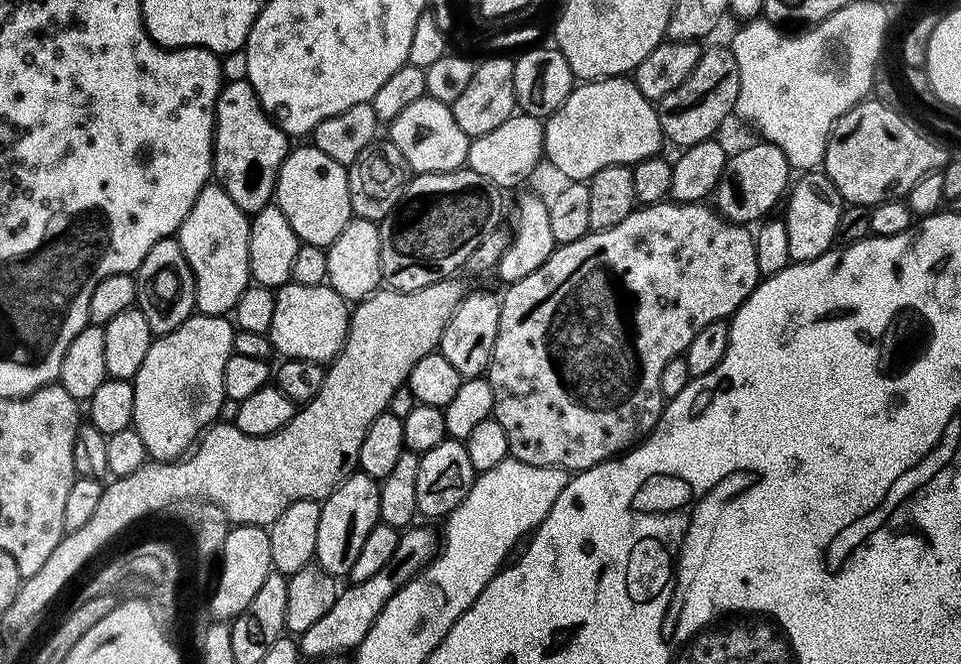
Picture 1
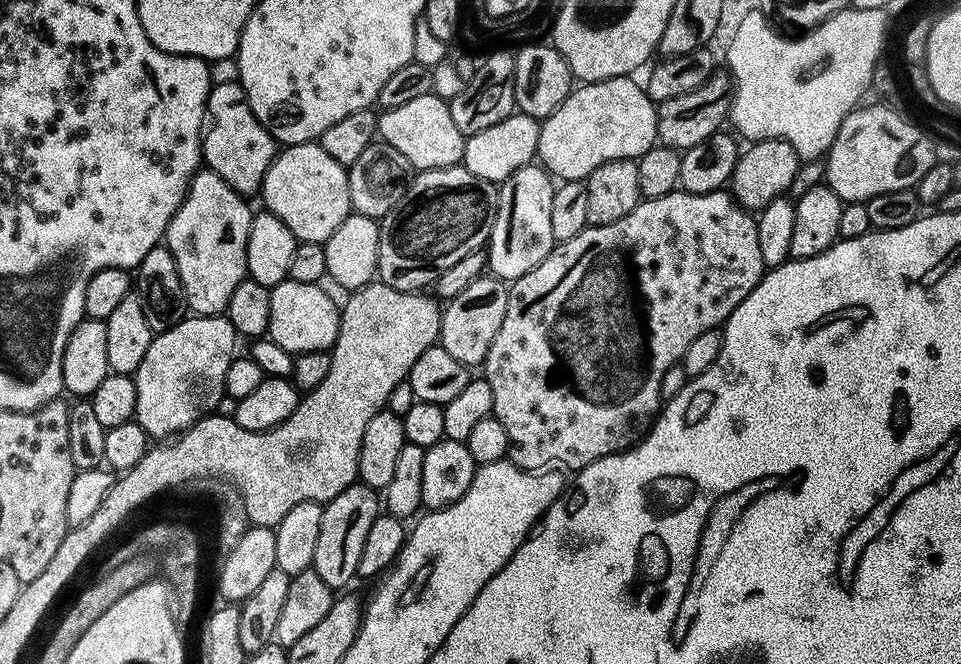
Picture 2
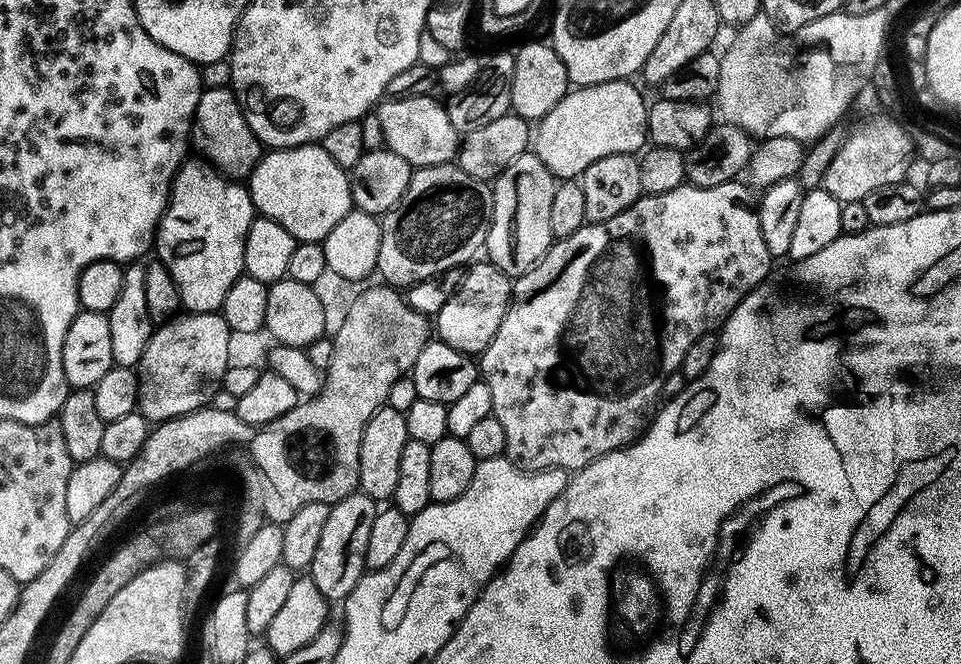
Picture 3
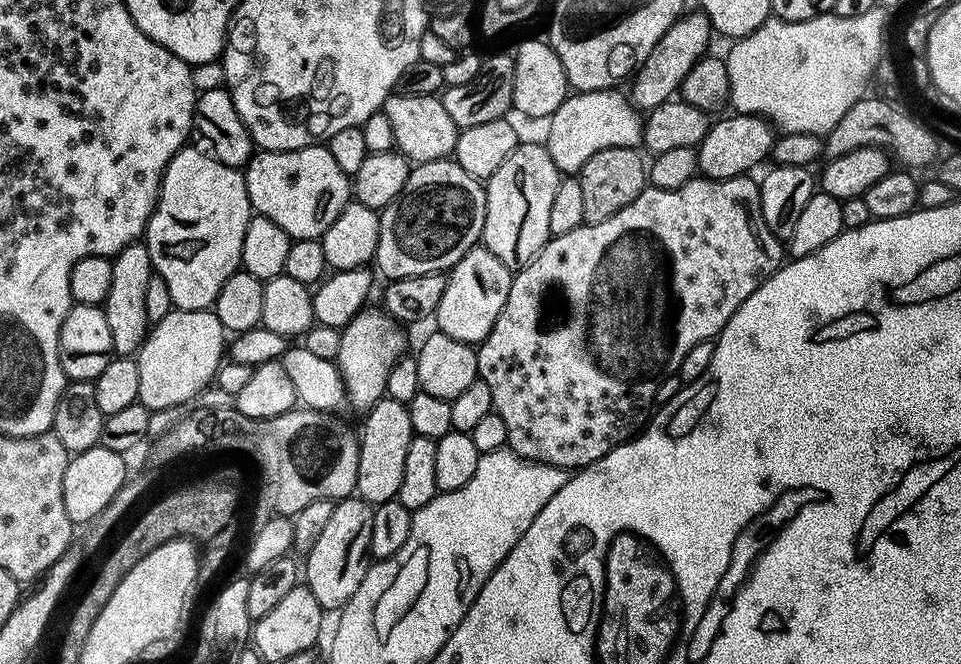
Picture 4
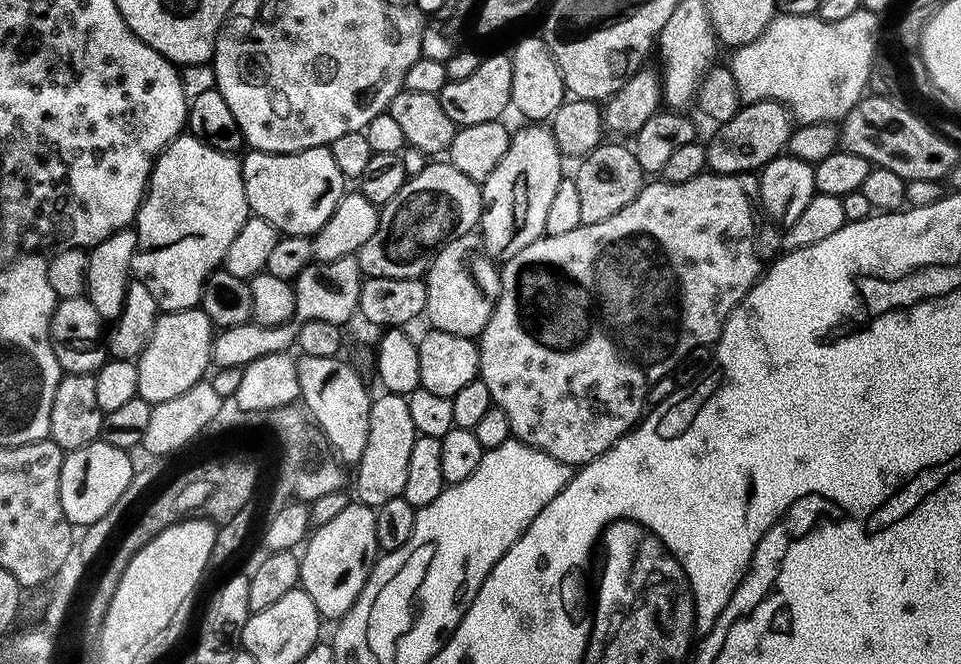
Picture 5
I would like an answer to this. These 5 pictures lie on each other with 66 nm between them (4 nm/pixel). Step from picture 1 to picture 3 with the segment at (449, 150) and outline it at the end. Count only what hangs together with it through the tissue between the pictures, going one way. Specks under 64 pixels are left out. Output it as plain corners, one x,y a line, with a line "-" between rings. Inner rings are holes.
435,95
397,100
385,98
374,109
382,124
385,145
394,150
394,154
406,158
413,169
453,163
460,150
461,133
456,132
450,122
447,107
441,102
439,104
436,99

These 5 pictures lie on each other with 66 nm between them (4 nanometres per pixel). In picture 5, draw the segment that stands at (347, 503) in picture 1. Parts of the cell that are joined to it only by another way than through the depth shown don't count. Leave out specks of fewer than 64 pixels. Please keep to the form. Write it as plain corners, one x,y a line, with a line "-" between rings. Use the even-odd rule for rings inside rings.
349,502
346,510
341,510
332,521
326,522
326,526
315,529
303,545
299,587
314,598
314,606
318,606
325,621
339,621
348,613
350,606
354,606
358,594
364,589
370,561
378,552
374,538
375,513
376,509
370,506

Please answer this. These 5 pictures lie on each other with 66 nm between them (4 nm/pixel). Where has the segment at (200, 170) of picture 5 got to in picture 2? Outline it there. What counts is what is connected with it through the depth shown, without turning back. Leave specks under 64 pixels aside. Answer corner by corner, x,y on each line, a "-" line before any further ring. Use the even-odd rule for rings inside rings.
201,170
192,177
188,186
188,195
180,204
180,208
172,215
166,233
166,247
174,254
178,262
178,272
182,278
189,313
197,316
218,316
228,311
228,303
248,276
246,262
246,242
250,238
250,222
254,215
248,209
249,201
232,189
218,174

